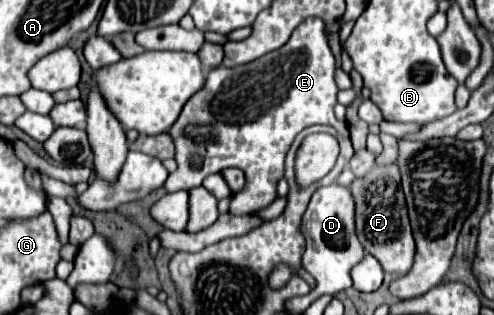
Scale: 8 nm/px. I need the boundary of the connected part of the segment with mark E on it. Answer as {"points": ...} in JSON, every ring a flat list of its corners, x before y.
{"points":[[319,17,305,19,281,49,263,55,253,63,233,67,233,69,221,65,209,71,205,87,185,103,177,123,169,131,175,141,175,149,177,149,175,161,179,163,179,167,175,173,167,177,163,189,167,193,179,189,193,189,199,187,203,179,211,173,219,173,227,167,239,167,245,171,247,185,245,191,235,193,229,211,233,215,251,215,255,211,269,207,277,199,277,183,283,177,283,163,285,163,287,149,291,147,293,139,301,129,315,123,325,123,345,131,346,133,341,134,349,136,348,128,339,126,340,122,333,113,337,105,337,93,339,87,335,83,335,57,327,43,325,21,321,21]]}

